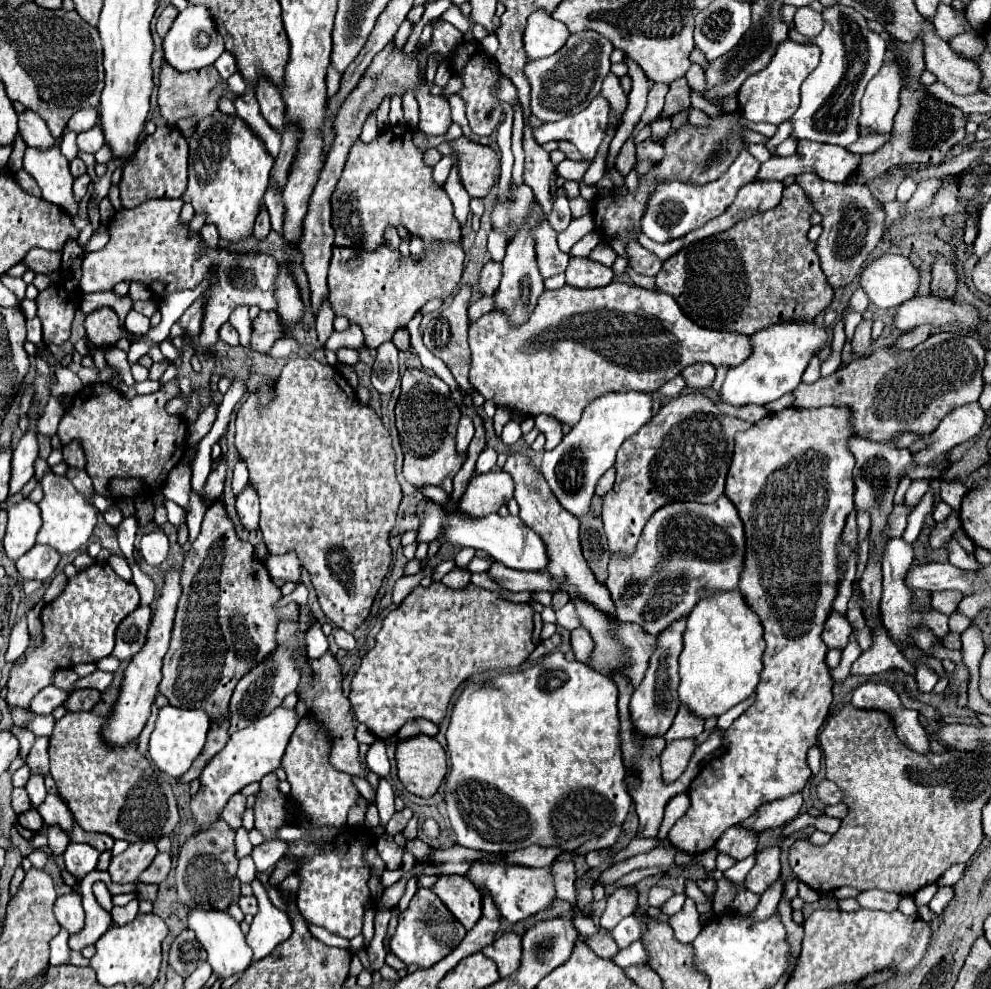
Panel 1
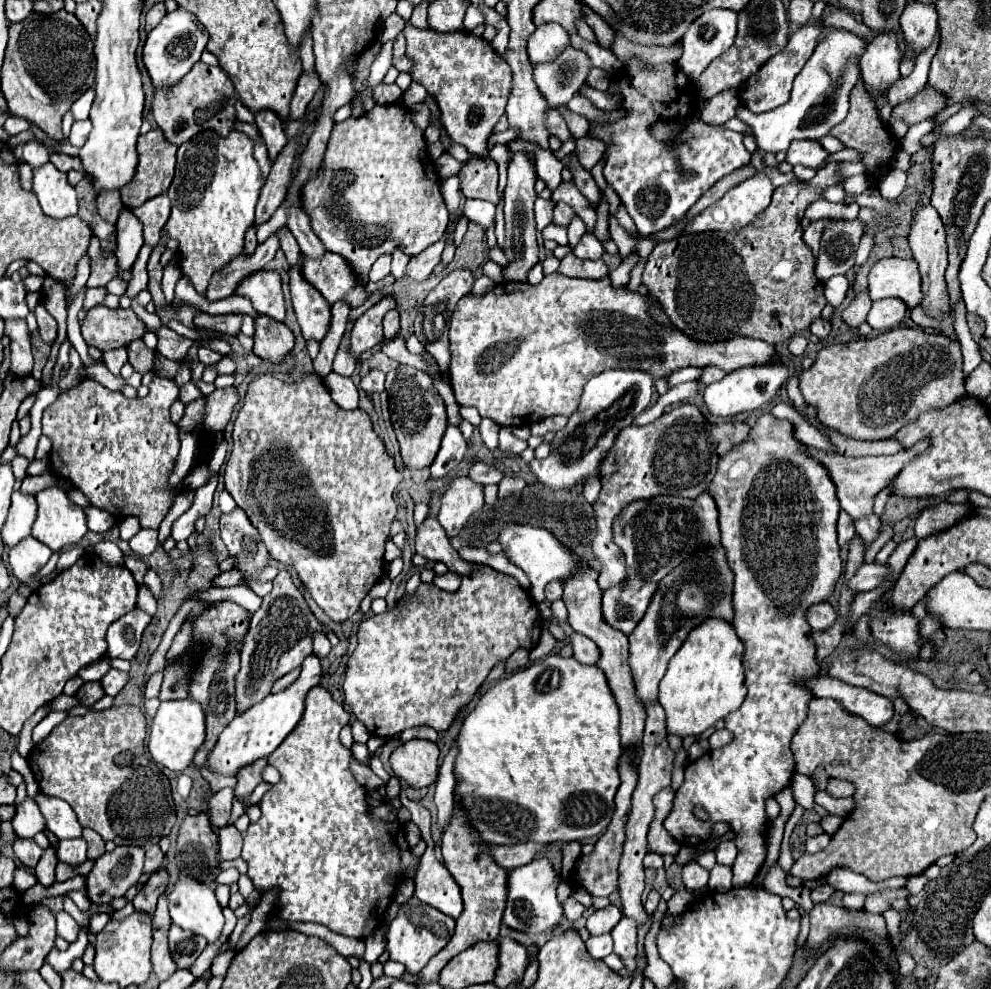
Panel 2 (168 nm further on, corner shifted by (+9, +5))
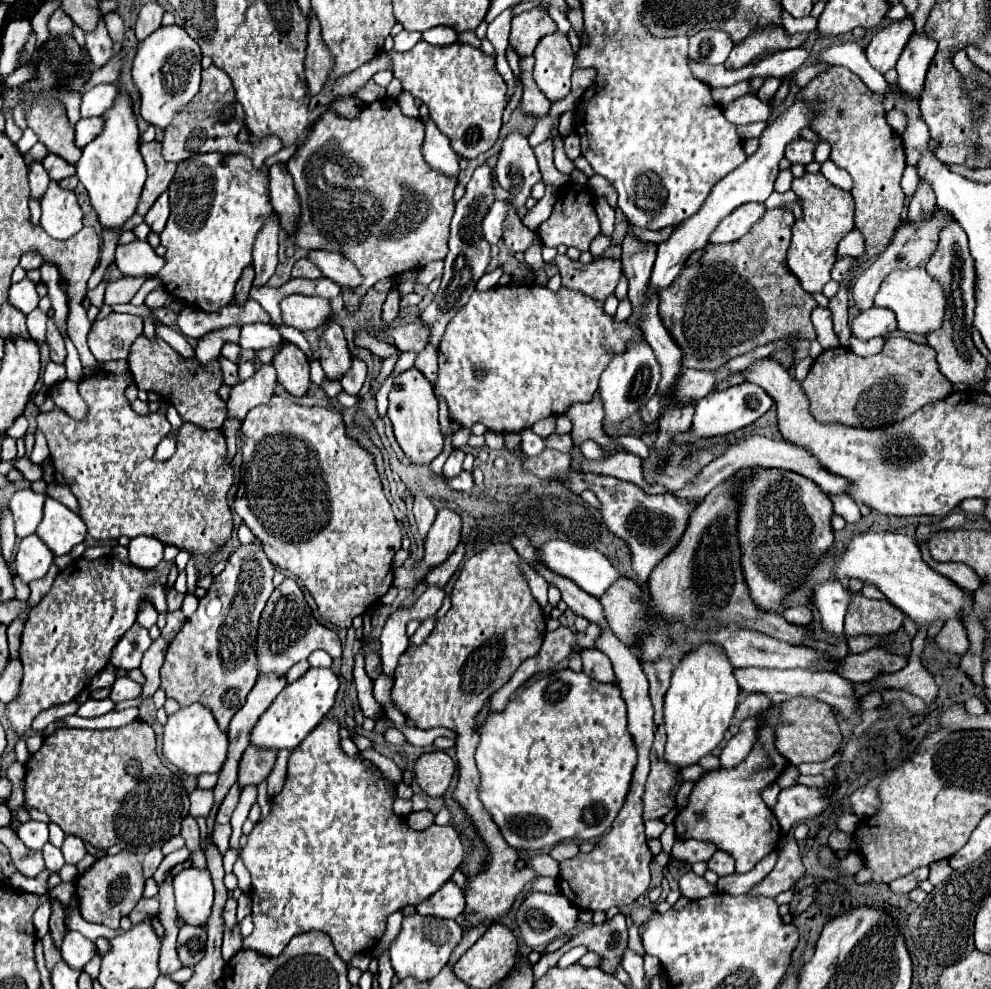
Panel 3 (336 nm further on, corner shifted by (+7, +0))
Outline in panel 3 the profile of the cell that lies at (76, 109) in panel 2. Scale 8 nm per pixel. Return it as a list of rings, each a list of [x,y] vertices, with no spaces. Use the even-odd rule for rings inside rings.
[[[97,85],[91,91],[87,91],[83,95],[83,103],[81,103],[81,117],[97,117],[103,115],[103,111],[107,111],[113,105],[113,99],[117,97],[117,85]]]

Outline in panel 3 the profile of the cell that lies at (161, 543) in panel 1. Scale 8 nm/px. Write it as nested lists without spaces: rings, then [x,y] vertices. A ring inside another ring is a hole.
[[[133,537],[129,543],[129,561],[135,567],[153,569],[163,559],[163,543],[155,537]]]

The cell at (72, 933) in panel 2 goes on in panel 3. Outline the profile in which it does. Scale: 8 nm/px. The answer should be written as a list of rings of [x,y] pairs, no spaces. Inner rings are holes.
[[[67,931],[63,943],[61,943],[61,957],[67,961],[73,969],[83,969],[85,963],[95,955],[95,943],[85,939],[77,931]]]

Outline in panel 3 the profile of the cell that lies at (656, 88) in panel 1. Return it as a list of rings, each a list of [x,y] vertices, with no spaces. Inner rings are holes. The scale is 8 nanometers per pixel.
[[[598,197],[594,202],[594,207],[600,222],[600,232],[611,237],[614,232],[615,211],[607,203],[605,197]]]

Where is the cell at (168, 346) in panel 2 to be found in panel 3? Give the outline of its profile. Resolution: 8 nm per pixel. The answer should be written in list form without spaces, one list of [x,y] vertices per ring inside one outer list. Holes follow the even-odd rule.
[[[109,313],[105,319],[97,319],[89,331],[89,349],[99,363],[113,361],[113,359],[127,359],[129,347],[133,341],[143,333],[143,319],[137,315],[125,313]]]

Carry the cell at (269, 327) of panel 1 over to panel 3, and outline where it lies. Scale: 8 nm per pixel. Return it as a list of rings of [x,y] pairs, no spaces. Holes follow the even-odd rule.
[[[281,343],[273,357],[273,367],[277,371],[277,381],[291,395],[305,395],[309,387],[309,359],[295,343]]]

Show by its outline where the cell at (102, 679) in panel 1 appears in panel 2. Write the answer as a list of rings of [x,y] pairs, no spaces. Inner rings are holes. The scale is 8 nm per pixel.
[[[113,668],[113,670],[109,670],[109,672],[103,676],[101,684],[103,684],[105,694],[109,694],[109,696],[117,696],[117,694],[123,690],[123,686],[127,684],[127,680],[129,680],[129,674],[125,674],[125,672]]]

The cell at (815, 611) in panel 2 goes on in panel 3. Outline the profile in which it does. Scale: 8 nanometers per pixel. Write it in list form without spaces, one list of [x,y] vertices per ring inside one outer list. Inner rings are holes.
[[[797,605],[797,607],[789,607],[783,617],[789,621],[789,623],[795,623],[795,625],[811,625],[813,623],[813,611],[809,607],[803,607],[803,605]]]

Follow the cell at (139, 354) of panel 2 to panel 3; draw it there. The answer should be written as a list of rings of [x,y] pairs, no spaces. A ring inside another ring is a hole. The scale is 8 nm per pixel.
[[[141,335],[131,345],[127,363],[135,379],[135,385],[143,391],[153,391],[163,399],[167,399],[179,411],[183,421],[203,429],[221,429],[223,421],[227,419],[227,409],[225,409],[225,401],[217,395],[219,387],[223,385],[217,359],[211,361],[209,365],[199,365],[197,359],[191,361],[181,357],[163,339],[157,337],[155,341],[149,341],[145,335]]]

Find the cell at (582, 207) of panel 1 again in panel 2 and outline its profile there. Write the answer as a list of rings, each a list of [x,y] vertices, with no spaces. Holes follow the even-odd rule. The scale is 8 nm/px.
[[[578,216],[574,217],[573,222],[569,224],[567,234],[569,234],[569,246],[571,246],[571,248],[575,248],[575,246],[577,246],[577,242],[581,240],[581,236],[585,234],[585,224],[579,220]]]

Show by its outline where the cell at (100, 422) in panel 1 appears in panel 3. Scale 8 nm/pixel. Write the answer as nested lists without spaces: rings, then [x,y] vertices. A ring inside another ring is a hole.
[[[105,371],[83,377],[79,381],[79,395],[89,405],[89,411],[87,417],[81,421],[71,419],[67,413],[59,411],[59,407],[37,415],[39,431],[43,431],[49,443],[51,461],[55,451],[55,461],[53,461],[55,481],[61,485],[69,485],[69,489],[79,501],[81,507],[79,515],[85,521],[89,535],[95,539],[119,539],[121,535],[127,537],[151,535],[161,543],[211,555],[231,537],[233,529],[227,505],[227,491],[233,483],[233,471],[231,465],[225,463],[227,449],[225,449],[223,431],[219,429],[205,431],[193,423],[183,423],[175,455],[167,461],[153,461],[153,451],[157,443],[171,431],[171,425],[165,417],[167,401],[161,399],[161,409],[155,413],[137,415],[125,397],[125,387],[129,385],[127,377],[129,377],[127,373],[113,375]]]

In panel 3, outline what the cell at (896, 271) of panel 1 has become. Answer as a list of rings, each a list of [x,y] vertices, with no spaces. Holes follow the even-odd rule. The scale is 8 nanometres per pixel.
[[[923,267],[909,269],[909,271],[893,271],[883,279],[879,293],[875,295],[877,307],[887,307],[897,315],[897,325],[905,333],[917,333],[927,335],[929,331],[935,331],[941,327],[943,311],[945,311],[945,295],[943,289],[935,279],[927,275]]]

